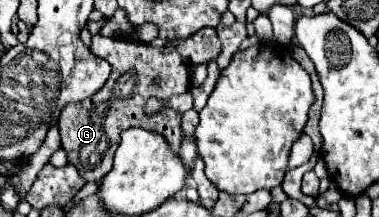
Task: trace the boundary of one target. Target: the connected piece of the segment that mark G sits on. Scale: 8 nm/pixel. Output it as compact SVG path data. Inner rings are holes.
M102 35L92 37L90 51L110 61L112 75L110 81L106 81L106 85L98 91L98 95L62 109L58 119L58 129L62 137L62 149L68 155L68 163L72 163L78 169L84 181L100 181L112 169L114 153L120 145L122 131L130 127L142 127L160 133L170 145L170 149L178 153L182 143L180 135L182 115L170 107L162 107L158 113L148 115L144 107L150 97L158 97L160 101L166 103L172 95L188 91L190 75L188 75L188 65L182 61L182 57L178 57L178 53L162 53L160 49L154 49L140 41L128 41L122 37L102 37ZM154 79L160 81L158 87L152 85Z

